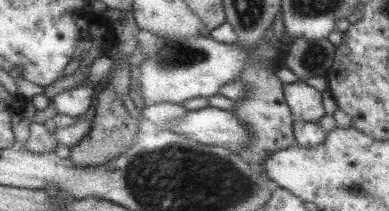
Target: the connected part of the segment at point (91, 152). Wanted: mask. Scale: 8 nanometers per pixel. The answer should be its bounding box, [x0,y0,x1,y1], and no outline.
[70,59,139,166]

